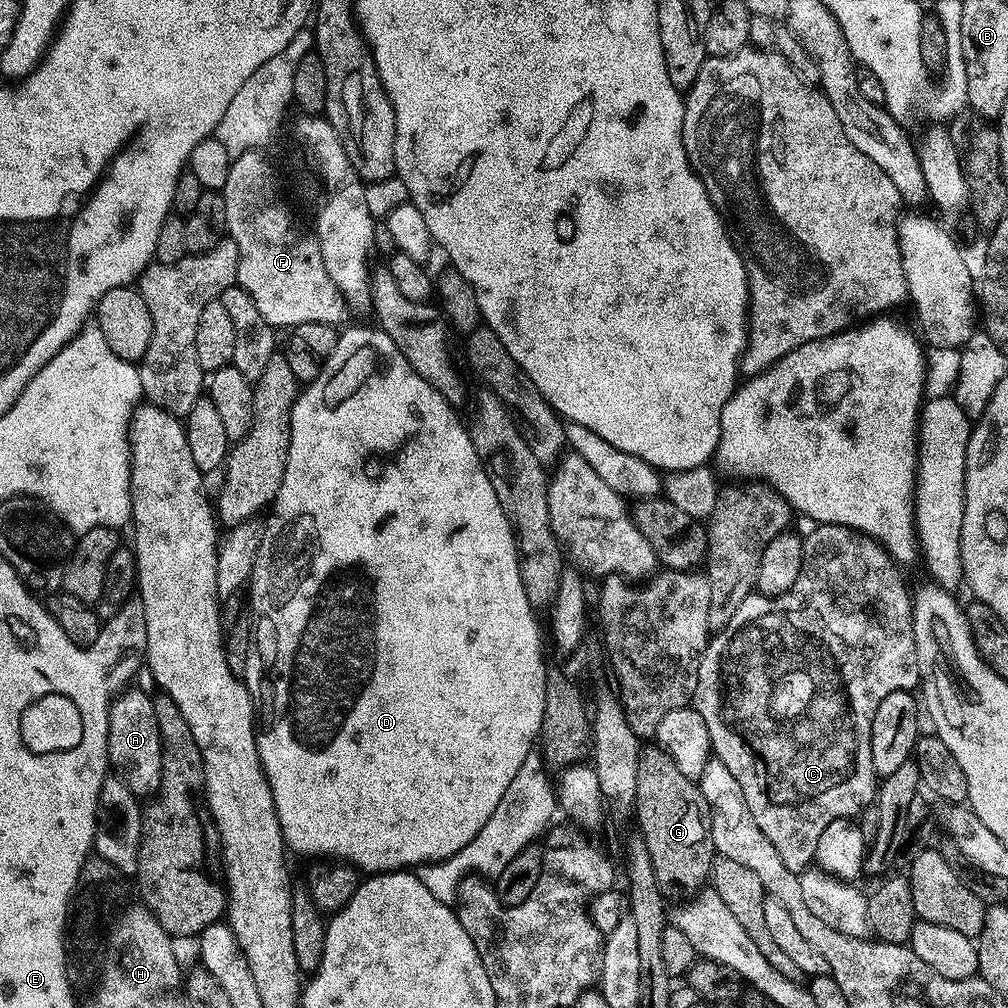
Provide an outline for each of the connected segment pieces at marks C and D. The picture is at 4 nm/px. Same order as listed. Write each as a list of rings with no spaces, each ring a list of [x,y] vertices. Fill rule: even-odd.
[[[816,524],[809,536],[803,537],[804,541],[804,565],[794,578],[794,586],[790,586],[785,592],[775,594],[753,594],[747,596],[734,610],[734,618],[725,628],[719,629],[709,639],[704,653],[700,655],[698,666],[698,686],[692,696],[692,704],[706,704],[714,706],[718,704],[718,692],[724,694],[726,704],[726,718],[732,722],[734,728],[708,728],[712,738],[712,751],[715,759],[721,760],[738,778],[738,786],[742,786],[742,794],[746,794],[746,806],[750,806],[750,814],[754,814],[754,820],[758,822],[758,828],[770,838],[770,844],[790,866],[790,870],[797,874],[805,871],[815,861],[815,848],[818,846],[818,838],[826,830],[826,826],[835,820],[847,820],[856,818],[863,813],[875,801],[878,787],[878,777],[874,770],[874,758],[870,748],[870,734],[874,726],[874,714],[878,710],[878,702],[886,698],[898,688],[915,689],[922,680],[922,665],[916,657],[914,646],[914,630],[912,629],[913,597],[904,585],[904,576],[896,569],[897,561],[884,548],[880,541],[869,535],[866,531],[846,525]]]
[[[373,330],[373,332],[348,332],[348,333],[346,333],[346,334],[345,334],[345,336],[344,336],[344,333],[343,333],[343,336],[342,336],[342,338],[340,338],[340,339],[337,339],[337,342],[336,342],[336,348],[335,348],[335,350],[334,350],[334,351],[332,351],[332,353],[331,353],[331,354],[330,354],[330,358],[329,358],[329,359],[328,359],[328,361],[327,361],[327,362],[325,362],[325,363],[324,363],[324,369],[323,369],[323,370],[321,370],[321,371],[320,371],[320,373],[319,373],[319,374],[318,374],[318,378],[314,378],[314,379],[313,379],[313,380],[312,380],[312,381],[311,381],[311,382],[310,382],[310,383],[309,383],[309,384],[308,384],[308,385],[307,385],[307,387],[305,387],[305,388],[304,388],[304,389],[303,389],[303,391],[301,391],[301,393],[300,393],[300,395],[299,395],[299,396],[297,396],[297,397],[296,397],[296,404],[295,404],[295,406],[294,406],[294,407],[293,407],[293,408],[292,408],[292,421],[291,421],[291,422],[290,422],[290,454],[289,454],[289,455],[288,455],[288,457],[287,457],[287,458],[286,458],[286,474],[285,474],[285,475],[284,475],[284,477],[283,477],[283,478],[282,478],[282,486],[281,486],[281,487],[280,487],[280,489],[279,489],[279,490],[278,490],[278,494],[277,494],[277,495],[276,495],[276,498],[275,498],[275,500],[273,500],[273,501],[272,501],[272,503],[271,503],[271,505],[270,505],[270,511],[272,511],[272,517],[270,517],[270,518],[269,518],[269,520],[268,520],[268,522],[267,522],[267,521],[266,521],[266,523],[265,523],[265,524],[264,524],[264,525],[263,525],[263,527],[264,527],[264,533],[263,533],[263,534],[262,534],[262,538],[261,538],[261,546],[260,546],[260,549],[259,549],[259,550],[258,550],[258,552],[257,552],[257,558],[256,558],[256,561],[255,561],[255,562],[254,562],[254,564],[253,564],[253,570],[252,570],[252,574],[251,574],[251,579],[250,579],[250,587],[251,587],[251,586],[252,586],[252,600],[251,600],[251,596],[250,596],[250,608],[253,608],[253,610],[254,610],[254,611],[256,611],[256,614],[255,614],[255,613],[254,613],[254,652],[255,652],[255,655],[256,655],[256,652],[257,652],[257,654],[258,654],[258,655],[260,655],[260,696],[259,696],[259,692],[258,692],[258,695],[257,695],[257,696],[256,696],[256,697],[255,697],[255,700],[254,700],[254,715],[255,715],[255,717],[256,717],[256,719],[257,719],[257,721],[258,721],[258,727],[257,727],[257,730],[256,730],[256,745],[257,745],[257,746],[258,746],[258,758],[259,758],[259,759],[260,759],[260,765],[261,765],[261,766],[262,766],[262,770],[263,770],[263,771],[264,771],[264,777],[265,777],[265,779],[267,779],[267,780],[268,780],[268,786],[269,786],[269,790],[270,790],[270,794],[271,794],[271,795],[272,795],[272,802],[273,802],[273,804],[274,804],[274,806],[275,806],[275,807],[276,807],[276,817],[277,817],[277,818],[278,818],[278,822],[279,822],[279,823],[280,823],[280,829],[281,829],[281,830],[282,830],[282,834],[283,834],[283,835],[284,835],[284,843],[285,843],[285,845],[287,845],[287,847],[288,847],[288,848],[289,848],[289,849],[291,849],[291,851],[292,851],[292,848],[293,848],[293,850],[294,850],[294,851],[296,851],[296,852],[301,852],[301,854],[302,854],[302,855],[304,855],[304,856],[320,856],[320,857],[316,857],[316,858],[331,858],[331,859],[332,859],[332,860],[333,860],[333,861],[336,861],[336,862],[343,862],[343,863],[346,863],[346,864],[350,864],[350,865],[352,865],[352,867],[353,867],[353,868],[355,868],[355,869],[357,869],[357,870],[359,870],[359,871],[360,871],[360,872],[361,872],[361,873],[364,873],[364,874],[379,874],[379,873],[381,873],[381,872],[398,872],[398,871],[401,871],[401,870],[412,870],[412,869],[415,869],[415,868],[416,868],[416,867],[417,867],[417,866],[419,866],[419,865],[421,865],[421,864],[433,864],[433,862],[434,862],[434,861],[435,861],[435,860],[449,860],[449,859],[450,859],[450,858],[451,858],[451,856],[453,856],[453,855],[454,855],[454,854],[458,854],[458,850],[462,850],[462,846],[466,846],[466,845],[467,845],[467,844],[469,844],[469,842],[471,842],[471,840],[473,840],[473,839],[474,839],[474,838],[475,838],[475,836],[476,836],[476,835],[477,835],[477,834],[478,834],[478,830],[482,830],[482,826],[486,826],[486,822],[490,822],[490,814],[494,814],[494,810],[495,810],[495,808],[496,808],[496,807],[498,807],[498,802],[502,802],[502,794],[506,794],[506,786],[510,786],[510,782],[511,782],[511,781],[512,781],[512,780],[513,780],[513,778],[514,778],[514,774],[518,774],[518,766],[522,766],[522,762],[526,762],[526,754],[530,754],[530,753],[531,753],[531,752],[532,752],[532,751],[533,751],[533,750],[534,750],[534,745],[535,745],[535,744],[536,744],[536,743],[537,743],[537,740],[538,740],[538,737],[539,737],[539,734],[540,734],[540,727],[541,727],[541,726],[542,726],[542,718],[543,718],[543,717],[544,717],[544,707],[545,707],[545,706],[546,706],[546,682],[547,682],[547,681],[548,681],[548,673],[549,673],[549,669],[548,669],[548,668],[547,668],[547,667],[545,667],[545,668],[544,668],[544,648],[543,648],[543,646],[542,646],[542,645],[540,645],[540,624],[539,624],[539,622],[538,622],[538,621],[536,621],[536,616],[537,616],[537,613],[536,613],[536,612],[535,612],[535,611],[534,611],[534,609],[533,609],[533,606],[532,606],[532,604],[531,604],[531,602],[530,602],[530,601],[529,601],[529,600],[528,600],[528,595],[527,595],[527,594],[526,594],[526,590],[525,590],[525,589],[524,589],[524,587],[523,587],[523,586],[522,586],[522,578],[521,578],[521,577],[520,577],[520,553],[519,553],[519,552],[517,552],[517,551],[516,551],[516,533],[515,533],[515,532],[513,532],[513,530],[512,530],[512,523],[511,523],[511,522],[509,522],[509,520],[508,520],[508,519],[507,519],[507,518],[506,518],[506,514],[505,514],[505,513],[504,513],[504,511],[503,511],[503,510],[502,510],[502,502],[498,502],[498,494],[494,494],[494,486],[490,486],[490,478],[489,478],[489,477],[488,477],[488,470],[487,470],[487,467],[486,467],[486,464],[485,464],[485,461],[484,461],[484,460],[483,460],[483,459],[482,459],[482,457],[481,457],[481,455],[480,455],[480,453],[478,453],[478,452],[476,452],[476,451],[475,451],[475,450],[474,450],[474,442],[473,442],[473,441],[472,441],[472,437],[471,437],[471,435],[470,435],[470,432],[469,432],[469,429],[468,429],[468,428],[467,428],[467,427],[466,427],[466,424],[465,424],[465,421],[464,421],[464,424],[463,424],[463,422],[462,422],[462,421],[460,421],[460,420],[459,420],[459,418],[458,418],[458,417],[456,417],[456,412],[457,412],[457,409],[456,409],[456,408],[455,408],[455,407],[454,407],[454,406],[453,406],[453,404],[451,404],[451,403],[450,403],[450,402],[446,402],[446,398],[445,398],[445,397],[444,397],[444,396],[443,396],[443,395],[442,395],[442,394],[438,394],[438,390],[434,390],[434,389],[433,389],[433,388],[432,388],[432,387],[431,387],[431,386],[430,386],[430,382],[426,382],[426,381],[425,381],[425,380],[421,380],[421,379],[419,379],[419,378],[418,378],[418,377],[417,377],[417,375],[416,375],[416,373],[415,373],[415,372],[413,372],[413,371],[411,371],[411,370],[410,370],[410,369],[409,369],[409,367],[408,367],[408,363],[407,363],[407,362],[406,362],[406,358],[402,358],[402,357],[401,357],[401,356],[400,356],[400,352],[399,352],[399,350],[397,350],[397,349],[396,349],[396,348],[394,348],[394,347],[392,347],[392,341],[391,341],[391,340],[389,340],[389,339],[387,339],[387,338],[386,338],[386,337],[385,337],[385,335],[384,335],[384,333],[383,333],[383,332],[381,332],[381,331],[379,331],[379,330]]]

